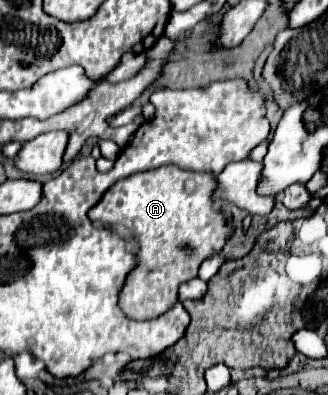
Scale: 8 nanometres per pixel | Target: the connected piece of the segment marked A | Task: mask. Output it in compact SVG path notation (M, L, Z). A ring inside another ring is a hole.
M161 166L157 170L139 172L129 178L119 180L89 210L87 216L91 222L101 222L105 226L123 224L125 228L133 230L133 238L139 242L135 266L127 274L123 290L119 294L119 308L129 318L151 320L151 318L157 318L163 312L167 312L177 300L179 284L195 278L201 262L225 246L233 228L225 224L223 214L219 210L213 210L213 200L211 200L213 190L215 190L215 176L211 176L211 174L189 172L179 166Z

